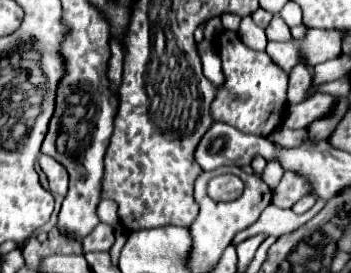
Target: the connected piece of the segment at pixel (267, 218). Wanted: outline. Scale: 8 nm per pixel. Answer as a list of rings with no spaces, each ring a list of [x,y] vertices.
[[[317,200],[315,206],[313,206],[309,212],[301,214],[301,216],[297,216],[297,214],[291,212],[291,210],[275,208],[275,206],[271,204],[271,206],[267,206],[267,208],[261,212],[259,220],[257,220],[255,224],[251,224],[249,228],[245,228],[243,232],[239,232],[239,234],[234,237],[231,244],[236,246],[247,238],[259,234],[259,232],[265,232],[265,234],[269,234],[269,236],[289,234],[289,232],[297,230],[299,226],[303,226],[305,222],[309,222],[325,204],[327,204],[327,200]]]

